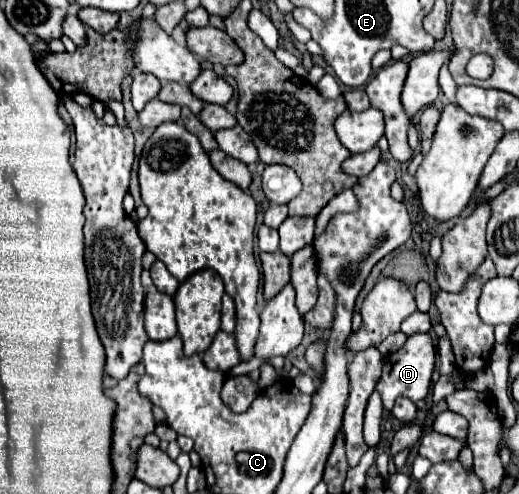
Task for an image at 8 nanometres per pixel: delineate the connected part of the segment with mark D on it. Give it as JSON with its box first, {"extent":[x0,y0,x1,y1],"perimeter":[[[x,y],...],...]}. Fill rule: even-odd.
{"extent":[376,333,436,411],"perimeter":[[[430,333],[412,335],[412,337],[408,337],[408,341],[396,353],[386,355],[382,377],[380,377],[378,387],[376,387],[380,391],[380,395],[382,395],[384,409],[390,411],[398,397],[408,397],[414,403],[424,401],[428,397],[428,393],[430,393],[434,367],[436,367],[436,347],[434,347],[434,341],[432,341]]]}

